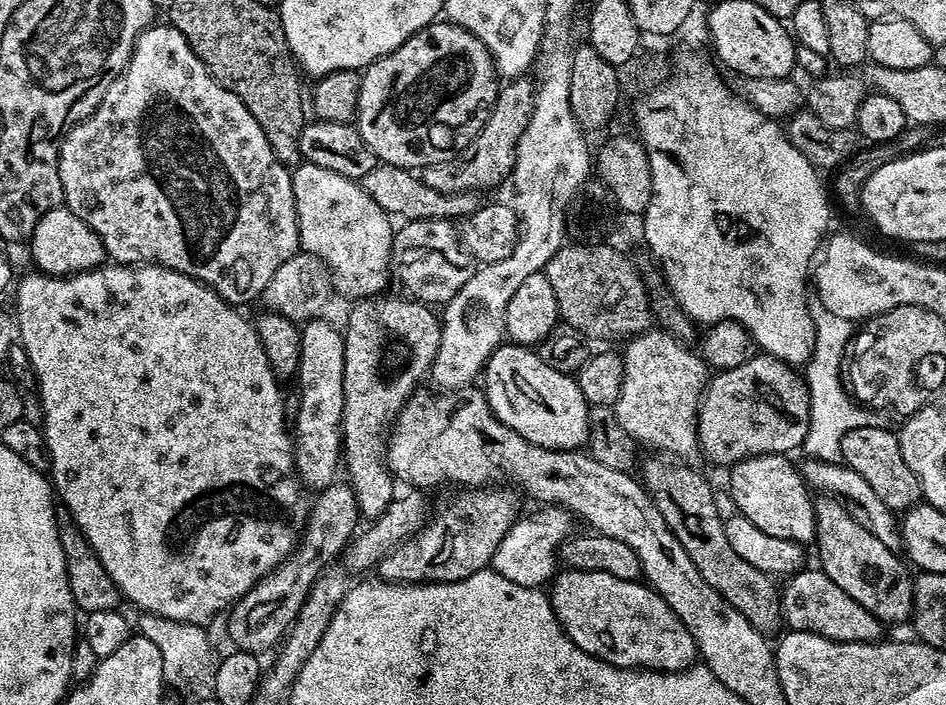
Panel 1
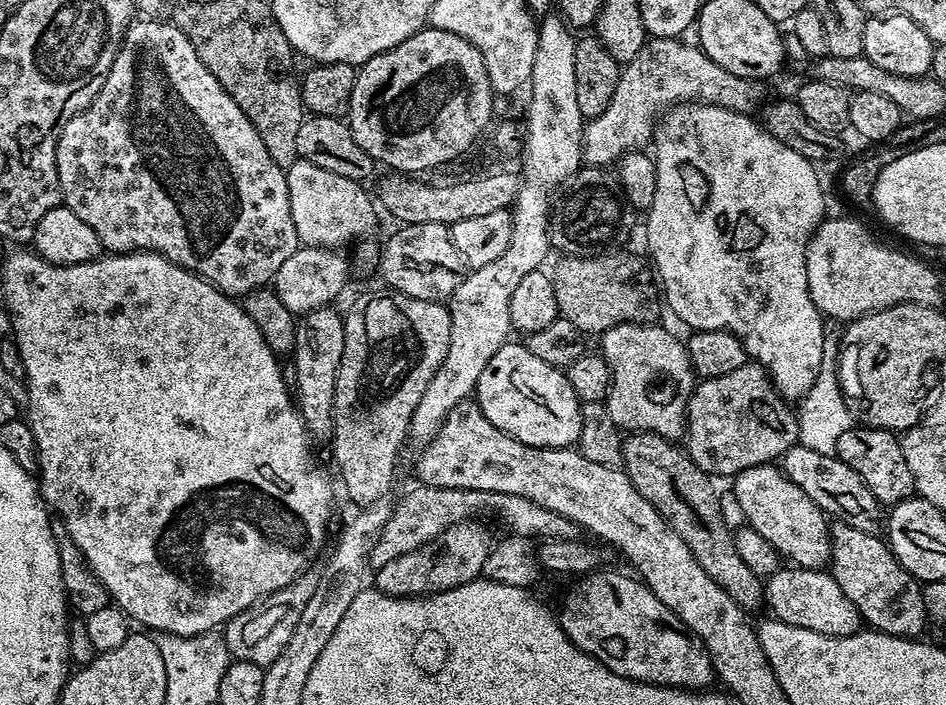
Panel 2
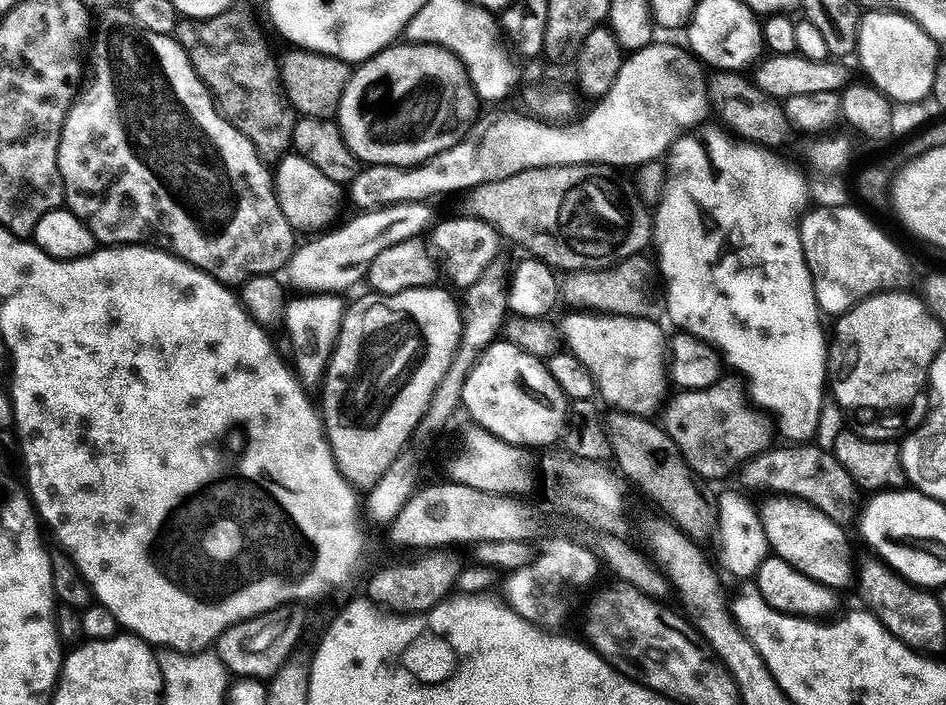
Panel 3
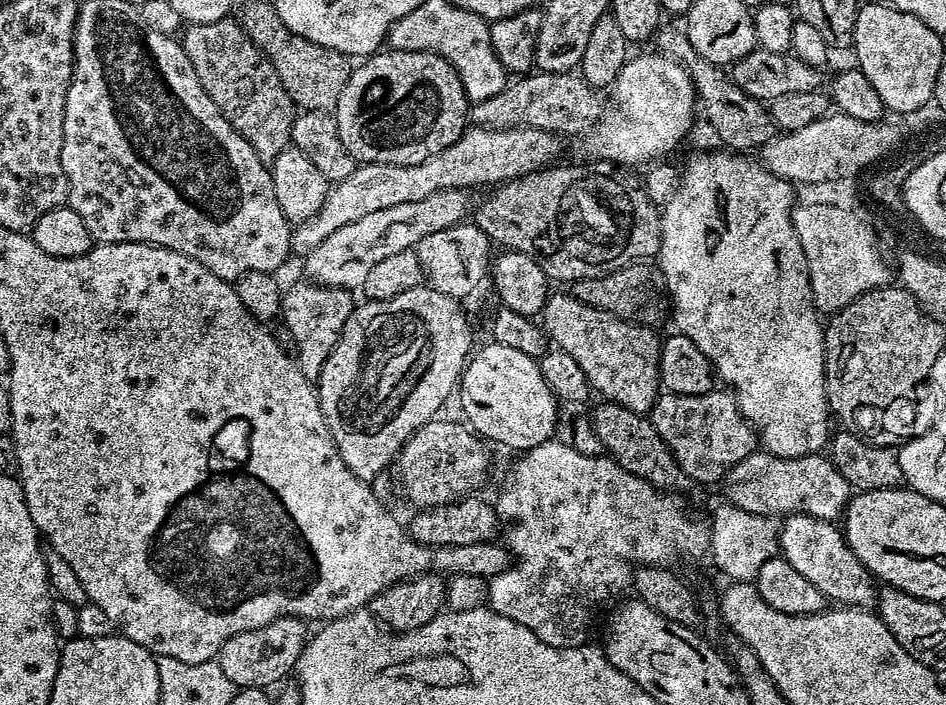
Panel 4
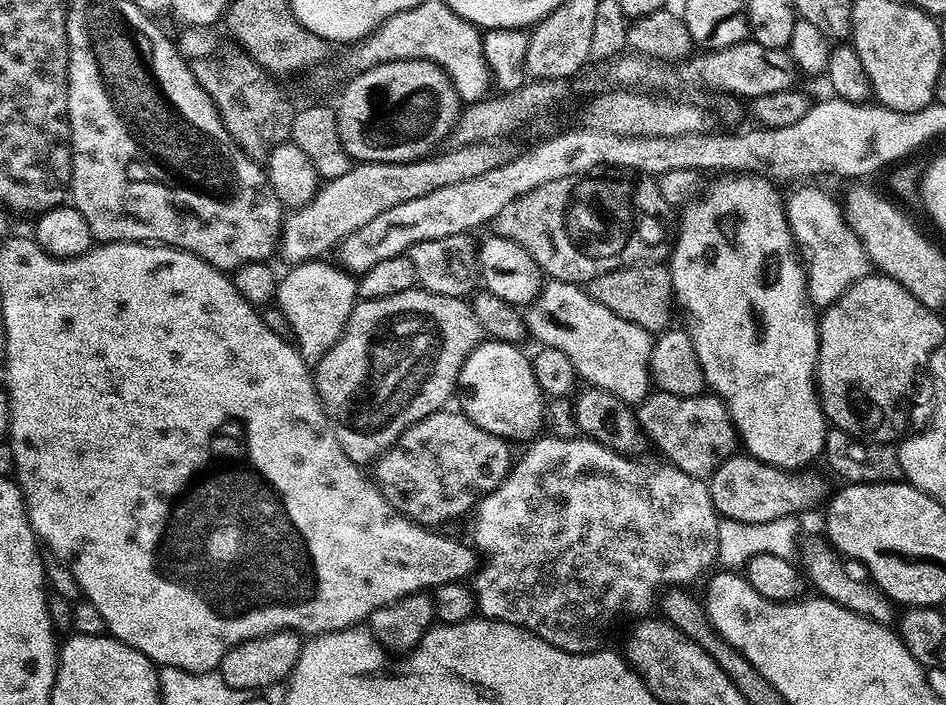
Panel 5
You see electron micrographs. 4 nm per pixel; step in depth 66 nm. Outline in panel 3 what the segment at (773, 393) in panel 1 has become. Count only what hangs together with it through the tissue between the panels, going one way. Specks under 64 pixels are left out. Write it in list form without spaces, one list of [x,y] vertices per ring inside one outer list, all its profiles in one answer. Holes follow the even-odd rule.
[[[720,379],[714,386],[677,391],[675,393],[677,396],[669,404],[667,401],[662,408],[662,413],[664,412],[662,427],[670,434],[674,446],[678,446],[682,458],[692,467],[693,473],[701,481],[720,480],[723,476],[730,475],[732,471],[735,473],[755,456],[767,452],[774,444],[772,440],[772,432],[774,436],[773,417],[753,403],[745,385],[739,379],[736,379],[737,381],[728,379]]]

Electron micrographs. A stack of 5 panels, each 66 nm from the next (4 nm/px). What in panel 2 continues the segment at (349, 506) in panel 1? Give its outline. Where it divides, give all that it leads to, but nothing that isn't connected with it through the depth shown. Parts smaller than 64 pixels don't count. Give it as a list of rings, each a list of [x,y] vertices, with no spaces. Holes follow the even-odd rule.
[[[302,575],[290,582],[290,586],[271,592],[223,625],[222,638],[232,660],[252,662],[265,669],[274,662],[274,658],[278,658],[278,654],[282,654],[282,650],[286,650],[286,642],[290,642],[290,634],[294,634],[294,626],[298,626],[298,618],[302,618],[302,610],[306,602],[310,602],[310,594],[314,594],[320,581],[319,575],[312,575]]]

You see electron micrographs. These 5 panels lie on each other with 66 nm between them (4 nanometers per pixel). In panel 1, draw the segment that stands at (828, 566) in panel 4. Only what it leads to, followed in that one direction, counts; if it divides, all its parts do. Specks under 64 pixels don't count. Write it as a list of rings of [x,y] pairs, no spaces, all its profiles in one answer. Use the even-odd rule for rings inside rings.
[[[771,452],[761,456],[747,456],[745,460],[740,460],[731,465],[728,476],[727,487],[736,503],[736,511],[744,516],[758,528],[768,535],[776,538],[793,540],[794,543],[808,546],[816,538],[816,505],[814,503],[813,493],[807,484],[804,483],[804,477],[801,469],[791,464],[787,455]]]

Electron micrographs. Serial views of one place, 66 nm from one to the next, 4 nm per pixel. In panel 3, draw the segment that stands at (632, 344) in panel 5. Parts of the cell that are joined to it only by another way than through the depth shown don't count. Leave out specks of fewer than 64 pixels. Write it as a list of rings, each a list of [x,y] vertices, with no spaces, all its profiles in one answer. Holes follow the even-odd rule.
[[[572,310],[567,313],[569,316],[564,321],[559,321],[558,327],[563,340],[566,345],[567,351],[572,352],[577,358],[578,362],[582,362],[582,366],[586,366],[590,370],[590,374],[594,378],[596,383],[596,390],[599,399],[603,401],[605,405],[609,404],[609,409],[617,412],[628,412],[631,416],[646,416],[651,417],[652,411],[659,409],[662,404],[662,400],[656,397],[656,380],[667,381],[670,376],[670,360],[668,357],[668,340],[664,332],[659,328],[659,323],[656,320],[647,320],[641,316],[606,316],[603,314],[587,314],[580,310]]]

